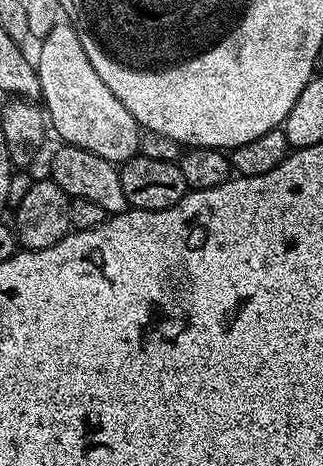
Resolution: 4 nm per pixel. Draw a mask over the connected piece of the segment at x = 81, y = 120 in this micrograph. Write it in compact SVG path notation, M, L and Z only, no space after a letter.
M58 24L52 28L38 43L39 58L35 62L35 70L39 73L41 84L41 102L49 119L50 129L56 130L63 137L62 141L69 146L76 146L85 152L93 152L93 156L101 156L105 160L122 164L139 154L139 136L141 127L138 120L109 92L109 87L97 76L93 64L89 64L89 56L85 56L85 48L81 48L81 40L77 40L77 32L70 24Z

